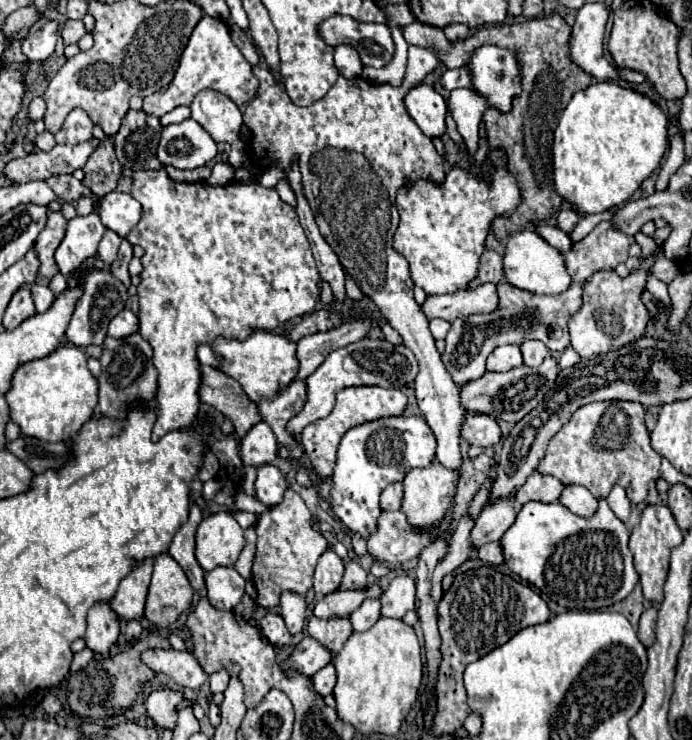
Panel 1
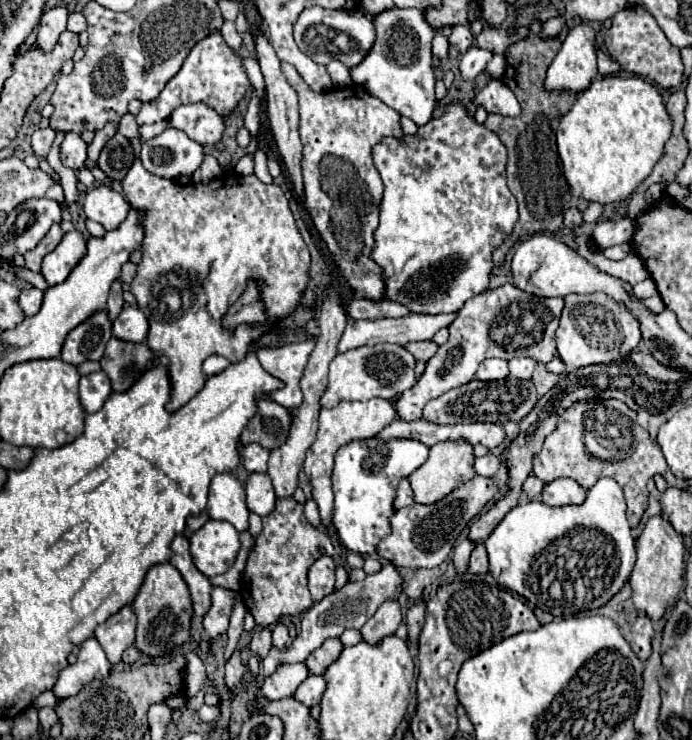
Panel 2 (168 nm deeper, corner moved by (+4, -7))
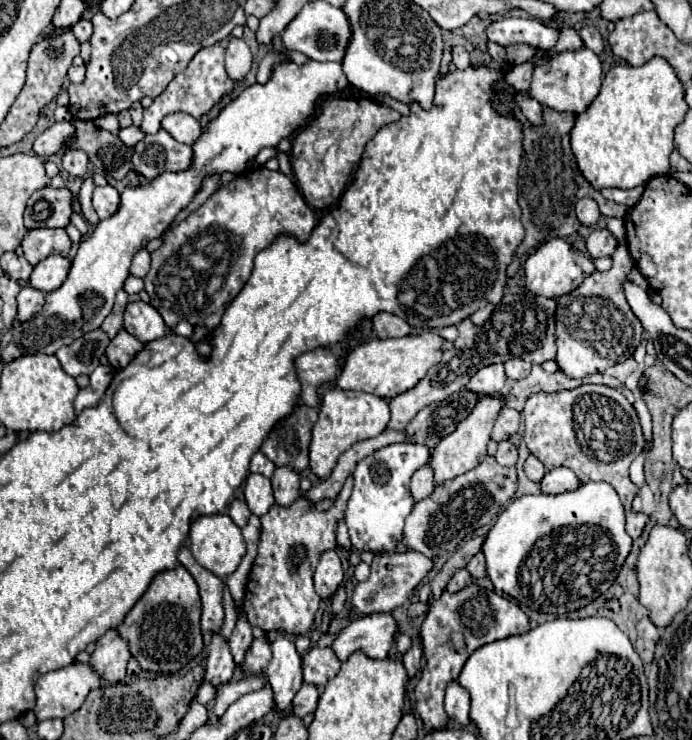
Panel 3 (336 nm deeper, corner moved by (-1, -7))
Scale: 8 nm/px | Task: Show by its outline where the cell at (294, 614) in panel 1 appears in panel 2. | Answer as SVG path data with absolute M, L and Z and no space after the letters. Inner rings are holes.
M277 623L277 625L273 625L271 633L273 633L273 647L277 647L277 649L281 649L281 651L291 647L289 629L287 629L287 625L285 625L285 623Z

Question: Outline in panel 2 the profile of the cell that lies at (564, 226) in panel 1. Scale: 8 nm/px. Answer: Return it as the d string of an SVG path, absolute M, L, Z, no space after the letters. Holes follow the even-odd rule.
M567 209L567 213L565 213L565 227L567 229L575 229L581 223L583 223L583 211L579 211L579 209Z

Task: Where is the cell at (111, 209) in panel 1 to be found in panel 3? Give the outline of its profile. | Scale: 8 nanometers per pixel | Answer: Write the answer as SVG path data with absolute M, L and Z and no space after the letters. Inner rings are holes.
M112 185L96 187L94 195L92 195L92 205L94 205L94 209L96 209L96 213L98 213L100 219L108 219L120 207L120 193Z

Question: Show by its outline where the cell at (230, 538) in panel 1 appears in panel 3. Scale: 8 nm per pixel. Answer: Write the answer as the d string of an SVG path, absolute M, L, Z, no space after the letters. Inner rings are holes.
M216 513L210 517L198 517L190 527L190 549L196 561L212 571L216 577L226 579L232 575L240 563L240 559L246 553L246 541L242 537L242 531L234 525L234 521L226 513Z

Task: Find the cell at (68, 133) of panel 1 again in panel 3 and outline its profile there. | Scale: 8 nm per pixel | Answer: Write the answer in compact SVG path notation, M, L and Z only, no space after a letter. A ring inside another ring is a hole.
M70 149L70 151L64 153L64 157L62 157L62 165L64 165L64 171L68 171L70 175L82 177L82 175L86 173L88 155L86 155L82 149Z

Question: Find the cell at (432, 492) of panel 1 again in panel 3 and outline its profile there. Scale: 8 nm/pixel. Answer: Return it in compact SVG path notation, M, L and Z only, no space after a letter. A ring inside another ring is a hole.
M482 397L476 407L472 409L472 413L468 415L468 419L464 419L454 433L450 433L448 437L444 437L430 453L430 467L434 471L434 483L442 485L448 479L456 479L458 475L464 475L468 471L472 471L474 467L478 467L484 459L486 459L486 445L490 441L490 431L492 425L498 417L498 411L502 409L504 401L502 399L492 399L492 397Z

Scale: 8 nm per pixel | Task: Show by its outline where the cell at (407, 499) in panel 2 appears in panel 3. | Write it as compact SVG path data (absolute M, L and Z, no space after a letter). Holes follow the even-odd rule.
M424 465L420 471L416 471L416 473L412 475L410 493L412 493L414 501L420 501L420 499L426 499L432 491L434 491L432 469L430 469L430 465Z

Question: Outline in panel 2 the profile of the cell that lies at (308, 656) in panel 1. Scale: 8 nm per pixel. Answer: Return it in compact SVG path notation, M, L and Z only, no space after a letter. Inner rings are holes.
M295 663L295 665L281 665L273 675L265 677L265 681L259 687L259 695L253 703L259 703L261 699L275 701L275 699L285 699L295 693L299 683L307 679L309 671L305 663Z

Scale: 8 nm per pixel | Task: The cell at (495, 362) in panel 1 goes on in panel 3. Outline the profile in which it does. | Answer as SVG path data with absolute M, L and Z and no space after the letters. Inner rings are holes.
M496 363L496 365L488 365L482 367L466 385L470 391L476 393L500 393L506 385L506 373L504 373L504 365Z

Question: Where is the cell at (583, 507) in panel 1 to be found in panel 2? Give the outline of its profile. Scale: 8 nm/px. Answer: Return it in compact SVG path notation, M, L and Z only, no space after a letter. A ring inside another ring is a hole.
M553 479L543 487L543 503L547 505L579 505L585 501L585 489L573 479Z

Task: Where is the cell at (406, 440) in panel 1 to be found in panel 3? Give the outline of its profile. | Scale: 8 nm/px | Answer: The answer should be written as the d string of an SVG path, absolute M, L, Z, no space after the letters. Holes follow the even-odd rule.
M394 443L382 447L372 457L362 459L354 469L354 489L346 505L344 521L350 531L352 547L358 551L386 553L400 543L404 519L414 507L408 483L410 477L430 461L430 449L422 443Z

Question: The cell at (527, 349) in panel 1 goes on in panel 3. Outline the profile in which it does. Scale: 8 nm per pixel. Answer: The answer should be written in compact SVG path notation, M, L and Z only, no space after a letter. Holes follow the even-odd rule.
M510 359L508 363L504 363L504 367L506 367L506 377L514 379L514 381L524 379L532 371L532 363L528 363L524 359Z

